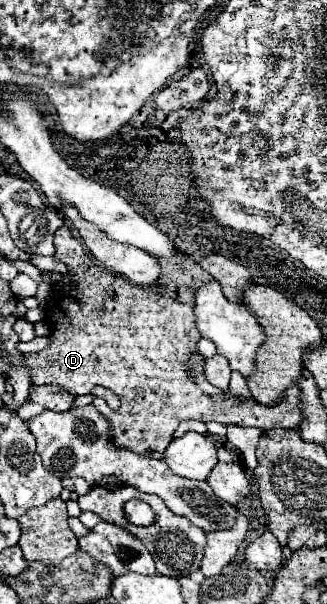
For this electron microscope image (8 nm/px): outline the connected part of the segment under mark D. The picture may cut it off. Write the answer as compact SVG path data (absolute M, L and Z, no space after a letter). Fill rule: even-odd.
M60 226L56 230L54 246L54 258L68 266L68 274L62 276L62 288L58 284L52 286L50 302L44 308L44 322L50 326L50 344L38 354L24 354L24 364L30 368L30 382L34 386L56 384L74 396L88 394L94 386L112 390L122 402L118 424L112 424L114 444L146 458L162 458L162 450L172 440L174 430L182 420L188 418L202 422L214 420L224 426L254 426L260 430L296 428L296 418L300 416L296 386L284 390L280 404L276 402L274 406L264 406L252 398L234 396L230 390L222 392L220 400L214 400L192 382L192 378L186 374L186 368L190 358L198 354L196 344L200 334L196 330L196 318L190 304L182 304L166 294L158 294L156 290L130 284L128 278L108 272L104 266L94 262L84 242L80 242L80 238L76 238L68 226Z

